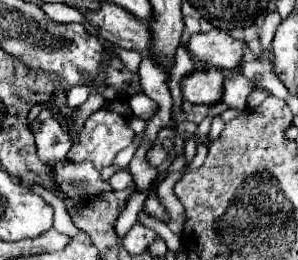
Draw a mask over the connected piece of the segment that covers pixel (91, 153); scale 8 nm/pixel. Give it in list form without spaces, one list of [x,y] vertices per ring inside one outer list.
[[[101,108],[89,116],[85,128],[79,134],[79,142],[73,144],[67,158],[73,164],[91,160],[97,170],[103,170],[113,162],[113,156],[119,150],[133,142],[133,138],[135,132],[121,114]]]

